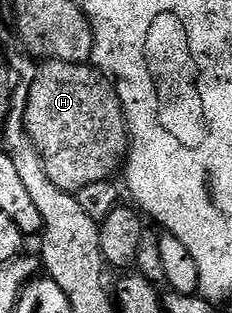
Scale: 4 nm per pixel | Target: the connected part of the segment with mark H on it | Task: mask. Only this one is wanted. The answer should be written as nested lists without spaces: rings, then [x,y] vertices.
[[[57,59],[44,61],[39,64],[34,81],[30,85],[28,93],[28,117],[26,129],[32,134],[32,140],[36,142],[36,148],[40,151],[42,161],[46,165],[46,173],[54,185],[63,191],[77,192],[86,189],[86,185],[94,185],[94,181],[106,181],[115,176],[115,171],[125,166],[130,150],[130,136],[128,133],[128,122],[124,119],[124,110],[120,104],[120,98],[111,79],[103,71],[88,63],[63,63]]]

